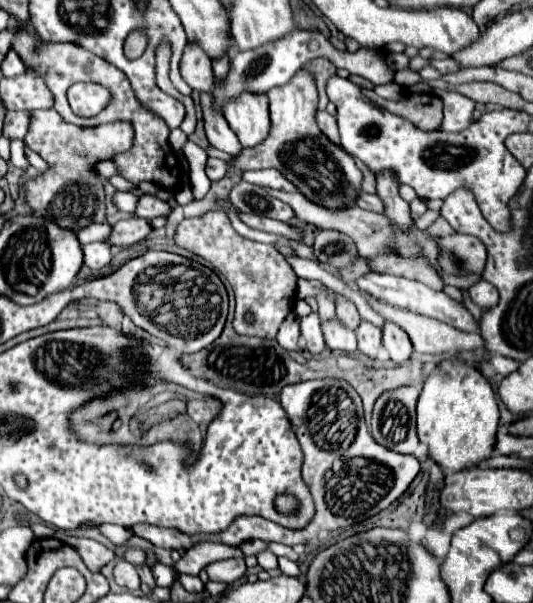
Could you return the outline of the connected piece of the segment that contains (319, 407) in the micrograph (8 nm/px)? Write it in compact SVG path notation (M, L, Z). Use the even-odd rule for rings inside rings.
M317 378L285 386L285 390L281 390L281 406L287 412L293 432L305 454L303 480L309 486L315 502L315 516L309 526L301 530L285 530L285 526L277 526L261 516L239 516L225 532L215 536L199 538L149 524L137 524L133 526L133 532L149 540L153 546L179 552L181 548L189 550L199 540L223 542L229 546L239 546L253 538L289 546L307 544L309 540L317 538L321 530L345 528L379 514L407 490L419 472L419 462L415 456L385 450L385 446L373 440L363 418L363 404L359 394L353 390L353 386L349 386L349 382L341 378Z

